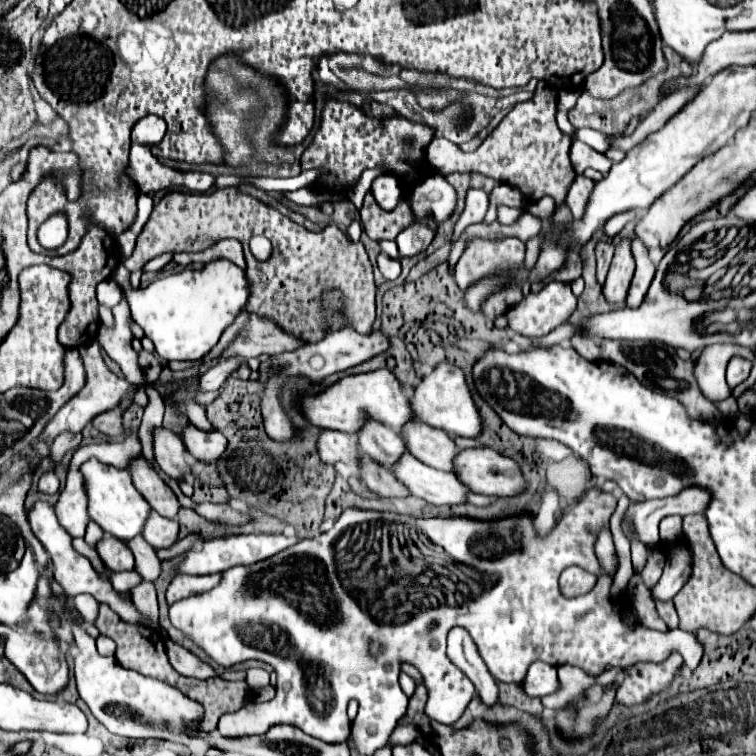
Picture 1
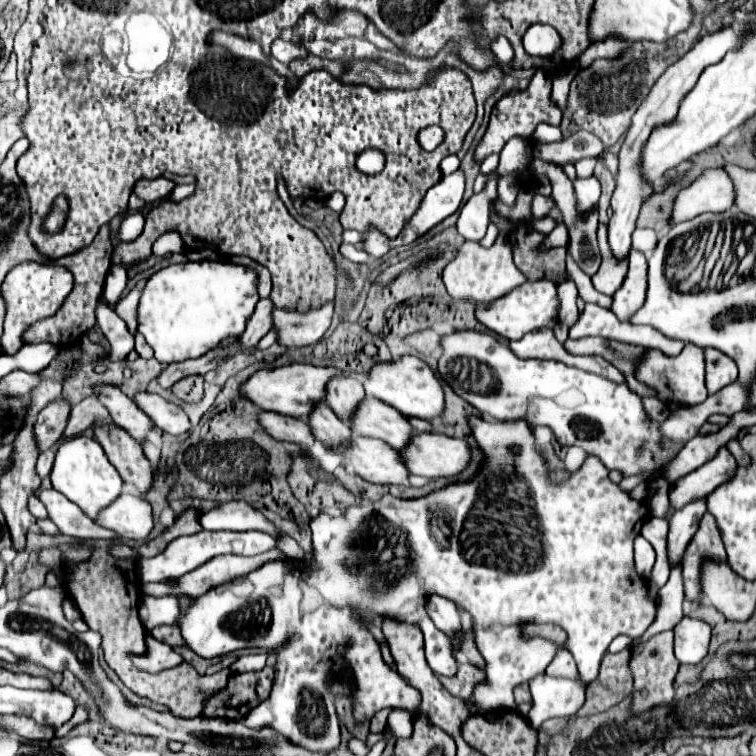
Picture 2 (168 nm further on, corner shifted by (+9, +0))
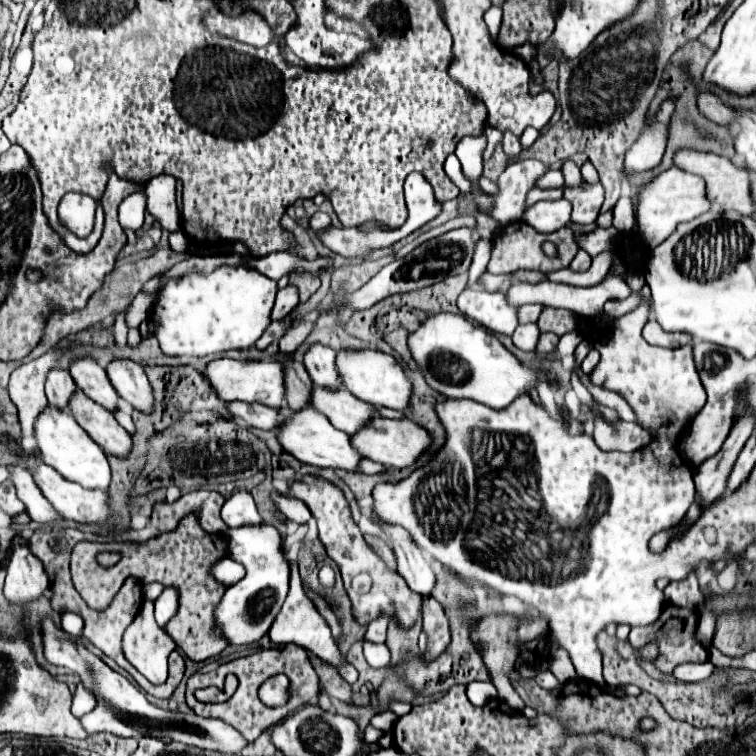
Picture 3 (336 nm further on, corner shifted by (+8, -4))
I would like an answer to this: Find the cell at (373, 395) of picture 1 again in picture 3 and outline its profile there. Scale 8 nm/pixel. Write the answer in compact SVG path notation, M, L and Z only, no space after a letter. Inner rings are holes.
M220 358L206 364L202 376L212 386L212 390L218 394L220 400L232 402L260 402L272 408L280 408L284 400L284 370L282 364L276 360L230 360Z

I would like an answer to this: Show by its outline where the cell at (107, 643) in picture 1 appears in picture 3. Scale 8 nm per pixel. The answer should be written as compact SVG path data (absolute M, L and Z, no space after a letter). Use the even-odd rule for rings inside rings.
M46 618L42 622L42 634L44 634L44 654L52 664L66 666L74 674L80 676L86 688L94 690L98 696L98 706L90 714L82 716L82 726L86 732L96 734L96 732L110 732L116 736L168 736L172 740L184 742L188 746L198 746L204 750L218 750L226 754L238 754L248 742L242 740L242 736L222 720L212 720L212 718L200 718L196 714L182 714L182 712L170 712L162 710L146 700L146 696L134 688L122 674L114 672L108 668L98 656L94 656L90 650L86 650L74 636L64 632L62 628L56 628L52 618Z

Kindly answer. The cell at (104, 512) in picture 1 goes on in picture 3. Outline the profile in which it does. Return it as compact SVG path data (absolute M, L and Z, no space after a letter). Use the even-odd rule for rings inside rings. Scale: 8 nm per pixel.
M46 406L36 420L34 426L34 438L42 452L42 458L46 464L56 468L66 480L78 482L84 488L98 488L106 490L110 484L110 464L106 460L104 450L88 436L88 432L82 432L82 426L74 420L72 414L62 412L60 408Z

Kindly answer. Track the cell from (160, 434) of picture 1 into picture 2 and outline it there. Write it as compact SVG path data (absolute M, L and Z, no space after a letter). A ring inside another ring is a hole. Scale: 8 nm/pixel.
M97 386L97 398L109 410L113 422L121 426L131 438L135 438L137 442L143 442L147 438L153 428L153 422L117 386Z

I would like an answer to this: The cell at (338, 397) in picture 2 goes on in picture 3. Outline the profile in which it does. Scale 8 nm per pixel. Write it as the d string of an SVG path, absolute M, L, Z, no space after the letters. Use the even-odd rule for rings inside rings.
M318 342L310 344L310 348L304 354L304 366L316 386L326 386L332 390L342 388L336 370L336 352L330 346Z

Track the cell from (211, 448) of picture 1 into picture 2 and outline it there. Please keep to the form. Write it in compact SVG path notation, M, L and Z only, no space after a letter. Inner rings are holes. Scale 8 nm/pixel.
M139 392L135 396L137 406L153 420L157 428L161 428L167 434L173 436L189 436L191 434L191 422L181 406L163 400L157 394Z

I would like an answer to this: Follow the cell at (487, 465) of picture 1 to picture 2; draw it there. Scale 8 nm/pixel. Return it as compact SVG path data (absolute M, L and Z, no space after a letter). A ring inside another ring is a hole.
M437 432L417 434L401 452L401 458L413 474L455 480L471 462L471 446L467 440Z

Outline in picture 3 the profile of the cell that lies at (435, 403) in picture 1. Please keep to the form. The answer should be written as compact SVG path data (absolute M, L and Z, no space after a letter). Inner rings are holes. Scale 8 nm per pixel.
M342 350L336 354L336 366L344 388L350 390L356 398L374 406L386 406L394 410L402 410L408 406L412 384L390 354L378 350Z

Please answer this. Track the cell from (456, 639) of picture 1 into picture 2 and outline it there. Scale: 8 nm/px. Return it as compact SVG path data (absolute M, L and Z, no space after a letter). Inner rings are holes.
M431 596L427 602L427 610L435 626L449 638L453 656L457 656L457 652L461 650L461 642L463 642L463 626L461 626L461 618L459 618L455 604L441 596Z

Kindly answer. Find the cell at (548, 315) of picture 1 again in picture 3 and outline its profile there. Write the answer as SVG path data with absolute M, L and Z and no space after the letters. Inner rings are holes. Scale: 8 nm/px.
M478 288L464 290L458 298L458 308L464 316L496 334L512 334L518 326L518 308L510 306L504 292L484 292Z

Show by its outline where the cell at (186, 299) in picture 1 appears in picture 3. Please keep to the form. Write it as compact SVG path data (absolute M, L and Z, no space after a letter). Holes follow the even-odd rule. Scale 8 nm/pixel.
M222 266L208 276L188 274L180 282L170 282L150 318L158 322L156 338L166 354L208 356L234 348L250 348L270 324L270 312L278 292L276 280L240 266Z

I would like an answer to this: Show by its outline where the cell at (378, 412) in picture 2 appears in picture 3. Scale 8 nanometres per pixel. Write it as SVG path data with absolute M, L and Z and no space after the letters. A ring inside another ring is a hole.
M314 388L314 408L322 412L330 424L342 432L354 434L370 418L376 416L374 406L358 400L348 390L330 392L330 388Z

